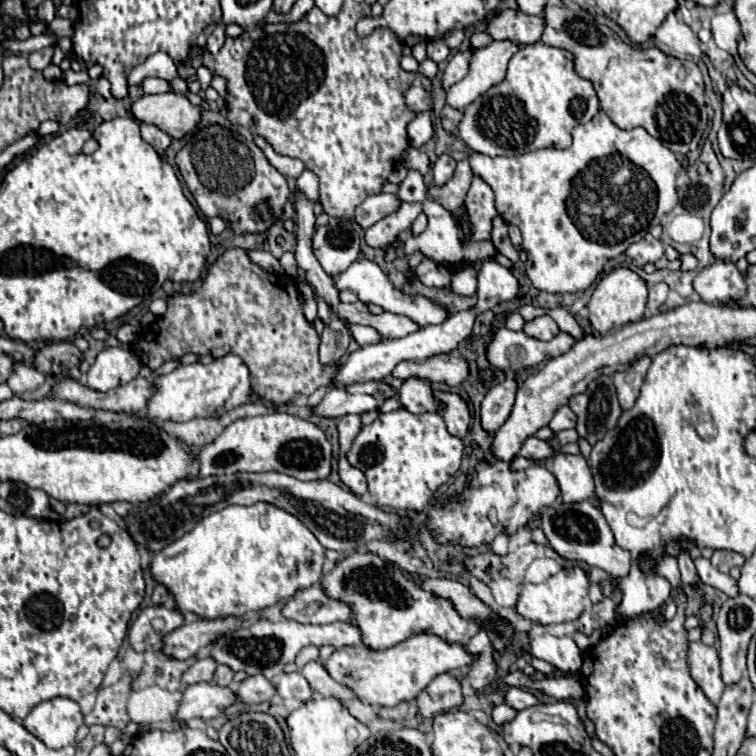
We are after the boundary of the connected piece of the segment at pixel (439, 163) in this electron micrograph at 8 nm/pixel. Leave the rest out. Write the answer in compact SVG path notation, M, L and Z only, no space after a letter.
M441 154L433 164L435 184L445 184L451 178L453 170L455 170L455 160L449 154Z

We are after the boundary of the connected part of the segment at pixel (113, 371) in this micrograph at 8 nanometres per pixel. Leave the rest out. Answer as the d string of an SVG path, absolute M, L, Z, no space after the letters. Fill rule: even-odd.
M105 348L97 354L87 372L87 386L107 392L121 384L131 382L141 370L139 358L127 348Z

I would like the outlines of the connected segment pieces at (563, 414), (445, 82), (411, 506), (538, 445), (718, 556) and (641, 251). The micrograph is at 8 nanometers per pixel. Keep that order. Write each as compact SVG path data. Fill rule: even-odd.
M561 406L561 408L555 412L553 420L549 422L549 428L551 428L553 432L561 432L561 430L565 430L565 428L575 428L575 414L571 412L571 408L569 408L569 406Z
M459 50L449 62L447 62L447 68L443 70L443 76L441 76L441 88L449 88L451 84L459 82L465 74L467 74L467 66L469 66L469 50Z
M405 408L389 414L379 414L379 418L373 424L363 426L361 432L355 436L351 450L347 452L349 464L365 474L373 502L383 508L405 512L425 510L435 490L459 470L461 456L463 456L463 442L461 438L455 438L447 432L441 414L411 414Z
M529 436L521 450L519 450L519 456L525 456L525 458L531 458L531 460L541 460L541 458L547 458L547 460L553 460L555 452L553 448L545 442L545 440L539 440L535 436Z
M713 550L713 556L711 556L711 564L725 574L733 566L743 566L743 562L745 562L745 558L737 552L731 552L731 550Z
M647 234L643 240L631 244L631 246L625 250L625 254L627 254L633 262L637 262L637 266L643 266L643 264L647 264L647 262L653 262L653 264L655 264L657 260L663 258L663 252L665 252L663 242L657 240L657 238L653 238L651 234Z

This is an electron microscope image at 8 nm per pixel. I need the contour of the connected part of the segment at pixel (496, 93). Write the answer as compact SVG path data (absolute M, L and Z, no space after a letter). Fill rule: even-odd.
M543 42L529 44L511 56L507 76L501 84L489 88L483 96L473 100L463 110L463 118L457 126L457 138L461 138L471 150L495 156L519 156L539 148L569 148L571 130L577 124L589 122L599 112L599 100L593 90L593 84L573 70L573 54L561 48L547 46Z

